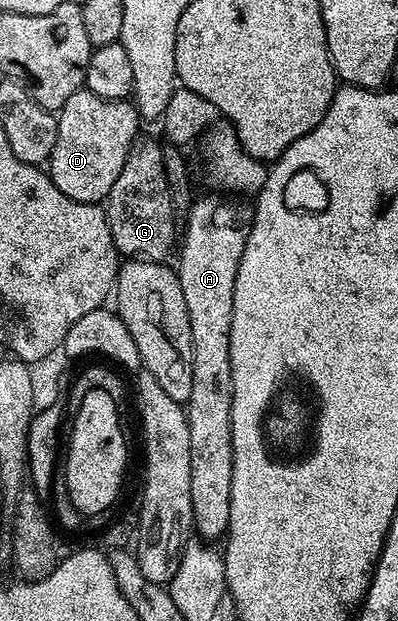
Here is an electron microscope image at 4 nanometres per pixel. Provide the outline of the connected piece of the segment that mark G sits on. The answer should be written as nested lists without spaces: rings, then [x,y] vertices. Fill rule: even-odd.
[[[136,140],[132,145],[125,167],[121,167],[121,175],[117,175],[117,183],[113,183],[109,191],[105,202],[107,226],[116,249],[124,258],[166,262],[177,245],[177,210],[171,202],[169,183],[165,179],[163,145],[143,140]]]

